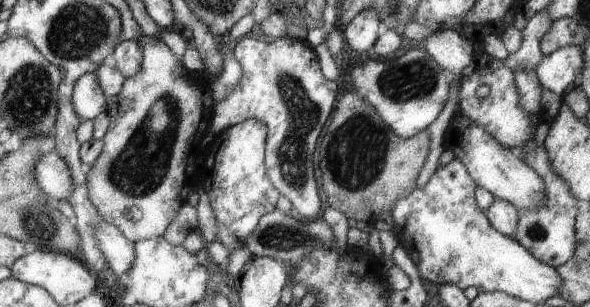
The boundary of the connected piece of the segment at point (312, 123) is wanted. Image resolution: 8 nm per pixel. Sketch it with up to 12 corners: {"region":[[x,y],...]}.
{"region":[[245,35],[243,76],[215,104],[214,137],[268,128],[265,168],[305,221],[321,200],[311,154],[339,84],[288,35]]}

